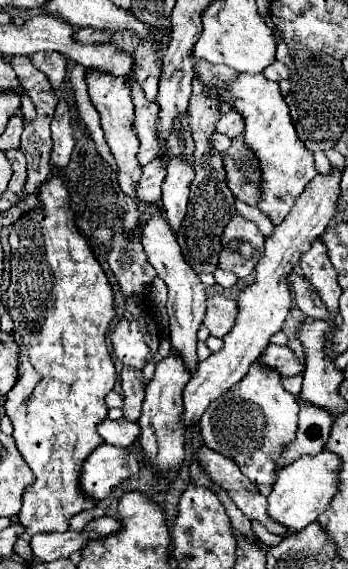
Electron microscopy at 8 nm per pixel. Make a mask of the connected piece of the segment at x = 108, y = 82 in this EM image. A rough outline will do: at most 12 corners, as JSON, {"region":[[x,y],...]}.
{"region":[[88,70],[88,94],[118,162],[120,188],[136,202],[142,168],[124,78]]}

